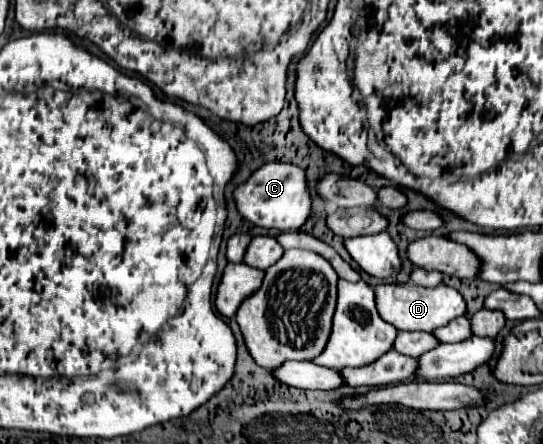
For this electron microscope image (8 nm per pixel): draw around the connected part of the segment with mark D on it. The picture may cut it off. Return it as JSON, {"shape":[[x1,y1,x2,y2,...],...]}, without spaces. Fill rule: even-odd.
{"shape":[[385,282,385,284,377,284,373,290,377,298,377,312,381,314,381,318,403,332,415,332,415,330,433,332,435,328,445,326,453,318,465,314,463,296,457,294,455,288,445,284,439,284,435,288,423,288,413,282,407,282,407,284]]}

